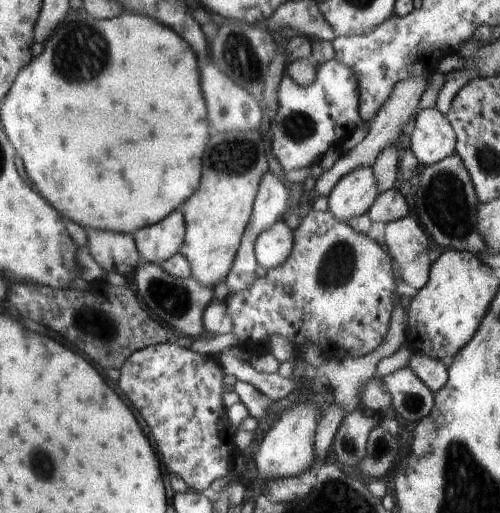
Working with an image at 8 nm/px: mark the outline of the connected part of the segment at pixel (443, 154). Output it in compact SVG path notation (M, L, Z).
M436 108L418 109L412 121L410 148L424 167L431 166L456 152L456 134Z

